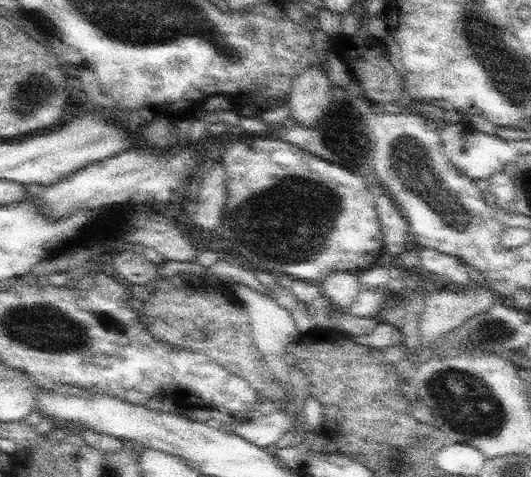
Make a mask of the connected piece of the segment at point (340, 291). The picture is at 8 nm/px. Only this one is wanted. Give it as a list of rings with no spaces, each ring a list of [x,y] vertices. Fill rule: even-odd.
[[[350,272],[328,274],[321,283],[325,295],[334,309],[349,313],[349,308],[358,299],[363,286],[358,275]]]

